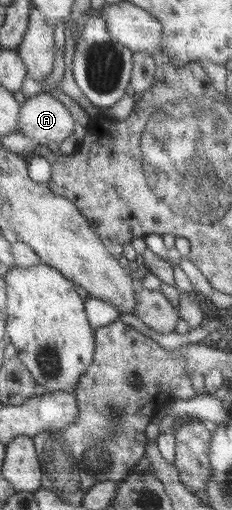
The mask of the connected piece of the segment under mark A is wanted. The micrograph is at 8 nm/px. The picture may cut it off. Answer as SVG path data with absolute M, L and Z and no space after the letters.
M42 91L26 99L22 107L20 107L17 130L30 137L34 141L35 147L38 145L49 145L50 141L60 144L60 141L64 141L66 137L72 135L74 119L72 119L70 111L58 99L54 99L52 94Z

